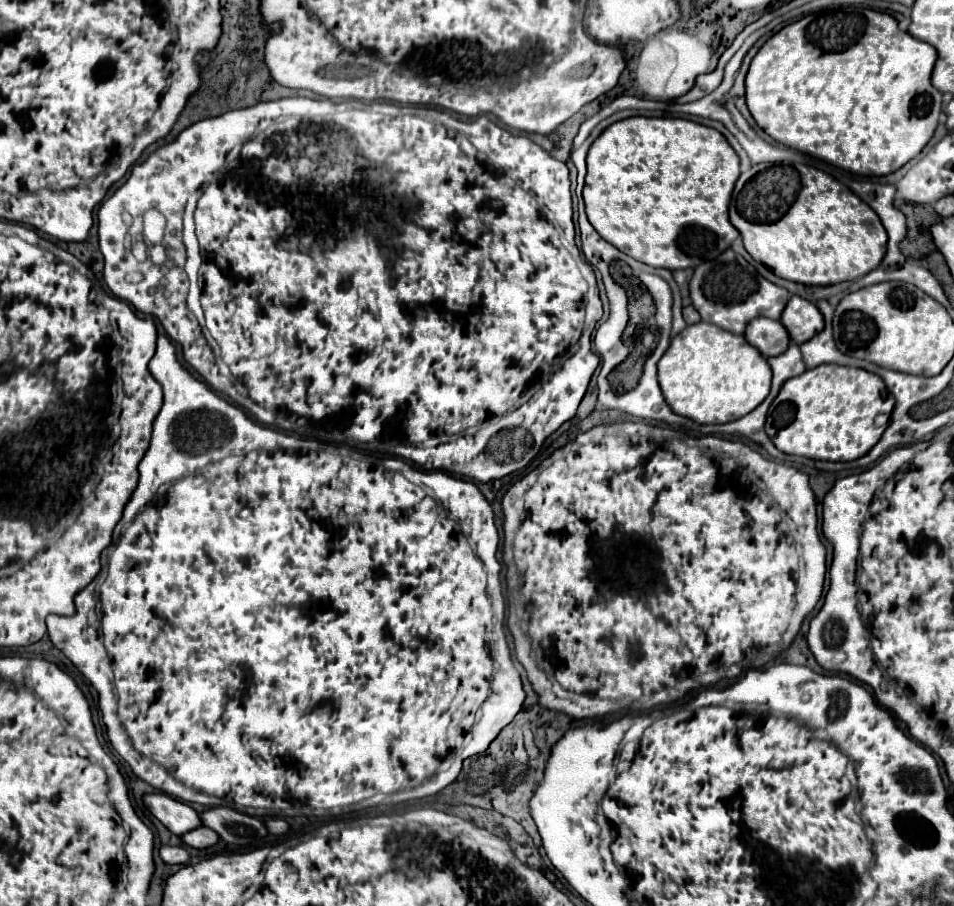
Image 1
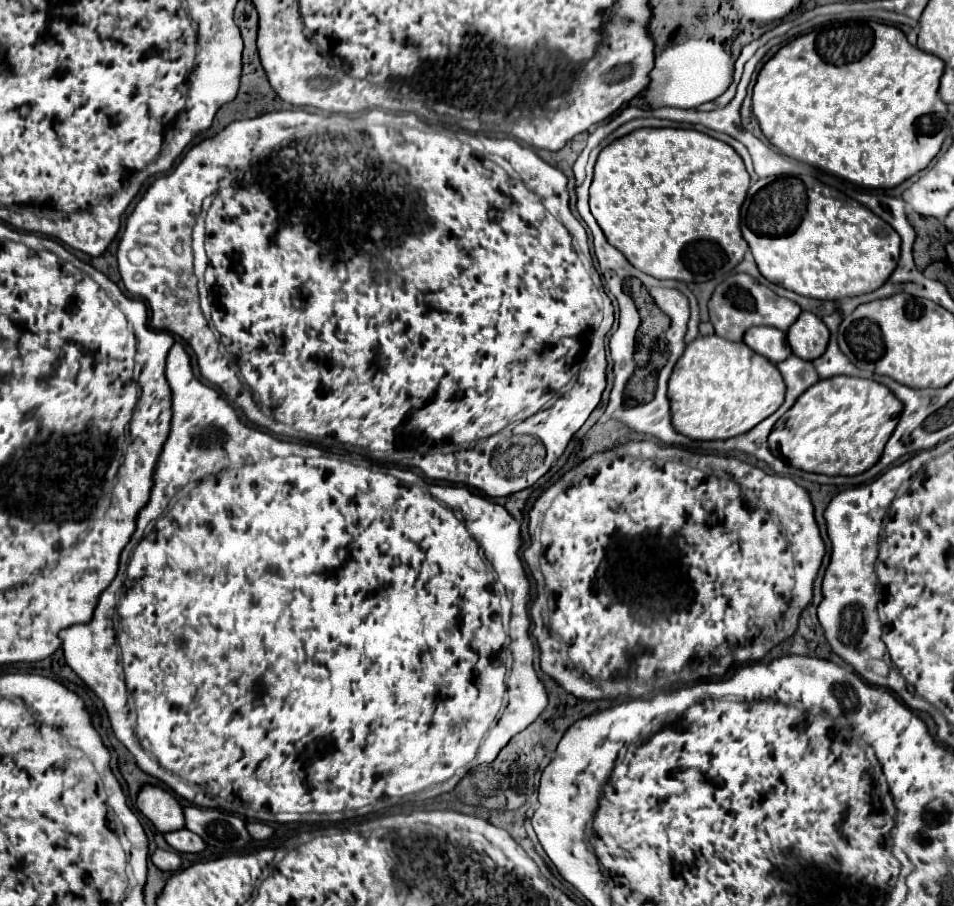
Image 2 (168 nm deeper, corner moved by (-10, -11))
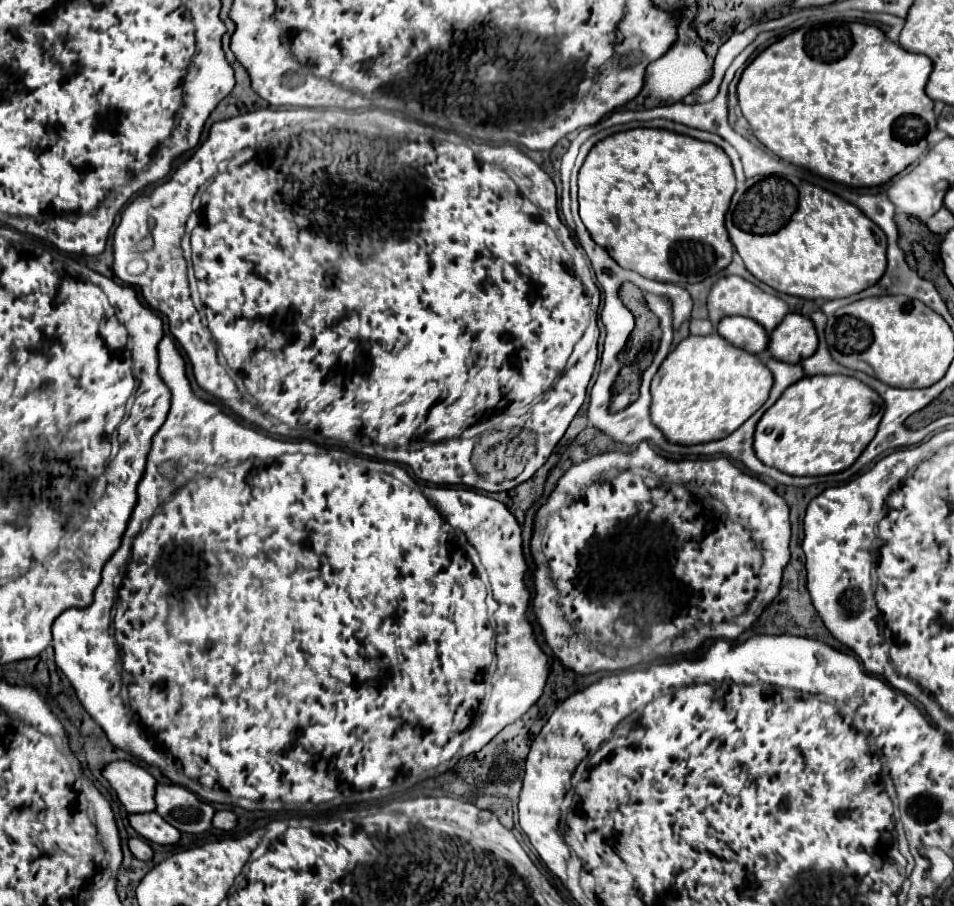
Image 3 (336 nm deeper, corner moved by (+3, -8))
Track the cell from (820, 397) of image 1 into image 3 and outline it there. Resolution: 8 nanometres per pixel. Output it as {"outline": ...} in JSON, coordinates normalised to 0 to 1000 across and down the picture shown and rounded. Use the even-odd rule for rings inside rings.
{"outline":[[[845,415],[824,428],[790,477],[792,503],[830,525],[862,525],[891,517],[916,483],[927,457],[925,439],[891,415]]]}

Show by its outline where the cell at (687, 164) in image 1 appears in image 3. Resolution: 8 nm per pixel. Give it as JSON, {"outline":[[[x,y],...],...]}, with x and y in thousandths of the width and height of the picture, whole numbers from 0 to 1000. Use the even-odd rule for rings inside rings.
{"outline":[[[665,141],[629,155],[606,192],[608,241],[627,272],[635,274],[652,296],[681,309],[727,313],[757,300],[769,280],[759,238],[771,210],[765,174],[757,163],[723,150],[688,141]]]}

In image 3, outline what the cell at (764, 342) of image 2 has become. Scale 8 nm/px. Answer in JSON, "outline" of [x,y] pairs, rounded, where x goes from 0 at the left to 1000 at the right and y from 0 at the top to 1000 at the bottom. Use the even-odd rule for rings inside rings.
{"outline":[[[761,349],[761,353],[755,353],[751,360],[753,369],[763,375],[765,380],[788,389],[788,391],[799,391],[805,384],[805,369],[803,364],[780,349]]]}

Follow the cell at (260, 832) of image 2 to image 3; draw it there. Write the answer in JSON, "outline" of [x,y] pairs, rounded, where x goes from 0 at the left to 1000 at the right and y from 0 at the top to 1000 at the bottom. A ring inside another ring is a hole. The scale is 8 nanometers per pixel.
{"outline":[[[229,894],[224,898],[222,912],[229,914],[229,916],[245,916],[245,912],[247,912],[247,898],[243,894]]]}

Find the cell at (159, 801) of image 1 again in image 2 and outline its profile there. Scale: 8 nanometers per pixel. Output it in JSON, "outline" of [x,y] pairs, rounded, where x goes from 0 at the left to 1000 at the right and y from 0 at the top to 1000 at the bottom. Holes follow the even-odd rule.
{"outline":[[[152,866],[144,880],[144,891],[169,919],[194,915],[192,889],[169,869]]]}

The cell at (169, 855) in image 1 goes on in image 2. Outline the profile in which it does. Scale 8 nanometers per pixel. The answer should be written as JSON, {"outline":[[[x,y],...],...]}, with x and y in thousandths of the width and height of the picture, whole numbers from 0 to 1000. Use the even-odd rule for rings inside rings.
{"outline":[[[165,937],[158,948],[169,961],[188,961],[190,959],[190,946],[186,942],[181,942],[181,939]]]}

